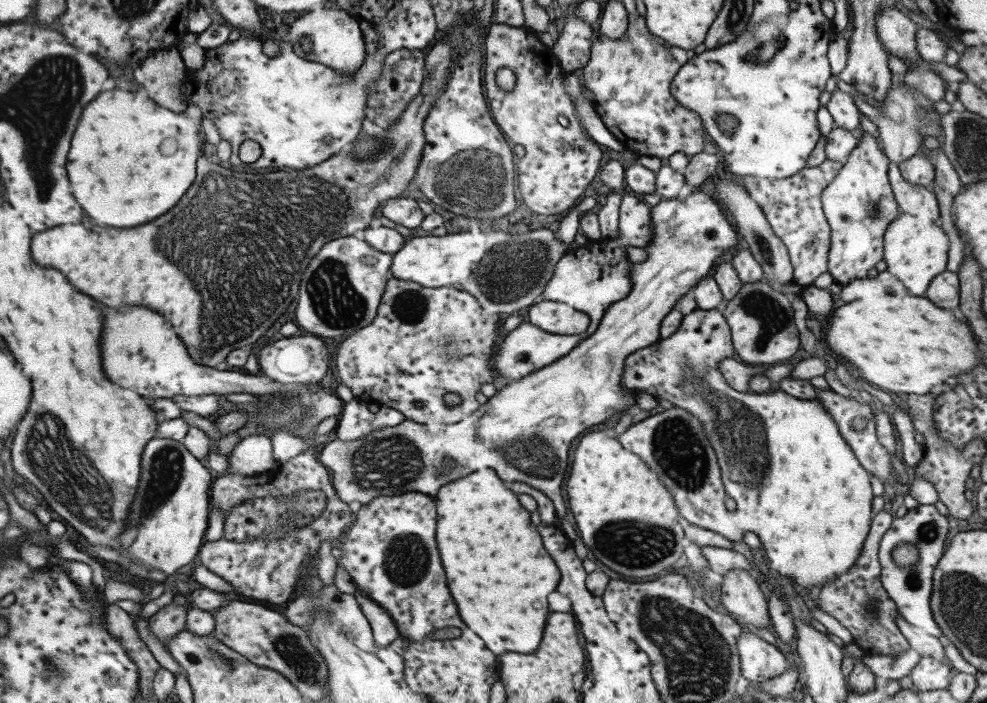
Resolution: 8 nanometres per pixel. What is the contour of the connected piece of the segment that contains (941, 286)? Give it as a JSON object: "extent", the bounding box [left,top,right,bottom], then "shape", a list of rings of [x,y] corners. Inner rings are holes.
{"extent":[926,271,964,318],"shape":[[[944,271],[937,274],[930,281],[926,291],[926,298],[942,309],[951,310],[958,314],[958,318],[964,318],[958,308],[960,306],[960,286],[958,286],[958,275],[955,272]]]}

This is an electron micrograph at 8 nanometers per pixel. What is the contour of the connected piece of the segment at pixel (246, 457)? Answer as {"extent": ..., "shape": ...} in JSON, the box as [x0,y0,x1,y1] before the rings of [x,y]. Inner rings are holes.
{"extent":[227,434,274,474],"shape":[[[256,434],[245,437],[232,448],[227,456],[231,474],[247,474],[270,472],[274,467],[272,442],[265,434]]]}

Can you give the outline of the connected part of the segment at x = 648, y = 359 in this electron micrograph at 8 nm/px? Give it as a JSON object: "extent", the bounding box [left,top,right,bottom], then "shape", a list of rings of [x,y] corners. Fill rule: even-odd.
{"extent":[621,308,874,590],"shape":[[[720,308],[697,309],[682,319],[678,330],[674,334],[671,334],[670,337],[660,339],[655,344],[637,350],[636,353],[629,354],[628,360],[625,361],[624,374],[621,380],[623,389],[627,392],[628,396],[630,393],[636,395],[638,392],[644,391],[658,400],[659,398],[664,398],[672,402],[674,406],[681,406],[699,418],[706,431],[708,441],[715,450],[719,467],[721,468],[721,479],[726,490],[725,493],[736,502],[735,516],[746,531],[754,532],[754,534],[759,536],[760,542],[770,559],[770,566],[774,574],[790,577],[794,582],[806,588],[820,590],[825,585],[825,582],[833,581],[837,576],[844,574],[850,567],[853,567],[858,556],[860,556],[864,541],[870,530],[871,518],[873,517],[872,499],[874,494],[870,486],[870,473],[859,463],[853,450],[841,436],[836,421],[831,417],[831,414],[827,413],[818,397],[813,400],[798,399],[788,395],[788,393],[777,386],[772,391],[763,394],[743,393],[730,388],[726,384],[721,370],[718,370],[718,363],[723,358],[732,359],[734,351],[730,327],[724,316],[722,316]]]}

